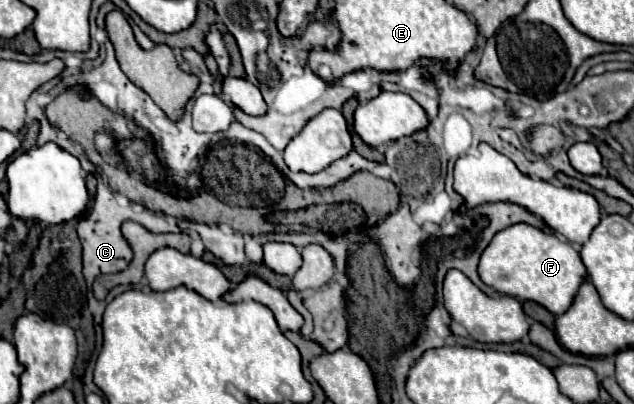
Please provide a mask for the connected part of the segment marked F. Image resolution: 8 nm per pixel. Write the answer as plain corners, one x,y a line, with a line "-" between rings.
524,223
506,227
506,231
500,231
490,241
490,247
482,253
478,273
480,279
500,295
536,301
554,315
568,311
578,287
588,277
580,253
568,241
560,241
556,235
538,231
536,227
526,227

